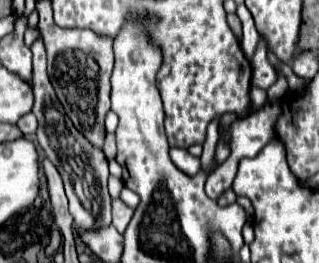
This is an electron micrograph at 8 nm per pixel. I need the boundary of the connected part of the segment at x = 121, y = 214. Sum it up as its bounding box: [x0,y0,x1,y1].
[112,199,134,233]

